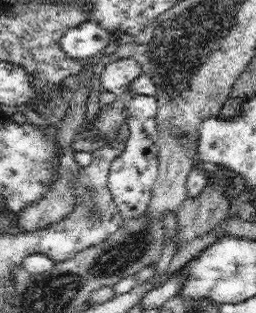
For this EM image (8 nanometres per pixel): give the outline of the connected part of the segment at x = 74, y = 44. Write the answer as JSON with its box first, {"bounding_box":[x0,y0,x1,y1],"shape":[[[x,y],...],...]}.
{"bounding_box":[60,18,114,60],"shape":[[[90,18],[76,27],[70,28],[60,39],[60,46],[70,58],[91,60],[114,40],[111,32],[105,30]]]}

